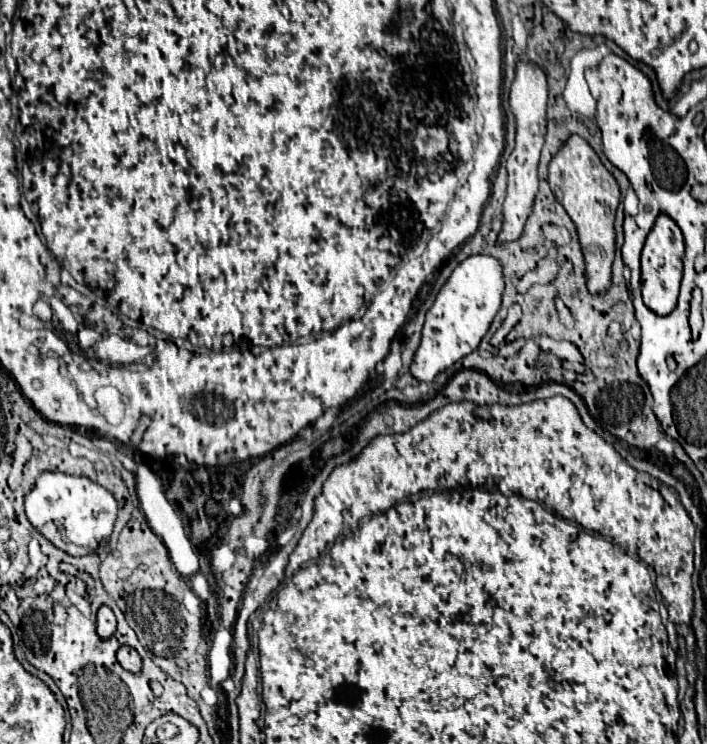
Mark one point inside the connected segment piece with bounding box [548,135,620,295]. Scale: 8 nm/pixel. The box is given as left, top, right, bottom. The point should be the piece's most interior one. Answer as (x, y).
(583, 186)

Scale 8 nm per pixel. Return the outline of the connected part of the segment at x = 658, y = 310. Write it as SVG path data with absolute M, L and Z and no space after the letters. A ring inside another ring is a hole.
M660 215L644 243L642 257L640 257L642 301L656 315L668 315L676 307L680 279L682 279L682 255L684 255L684 239L678 225L666 215Z

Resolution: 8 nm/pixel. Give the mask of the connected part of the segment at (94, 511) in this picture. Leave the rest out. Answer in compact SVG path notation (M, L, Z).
M44 471L30 493L24 497L24 509L28 521L58 549L68 555L98 553L108 543L116 521L114 495L84 475L68 475L60 471Z

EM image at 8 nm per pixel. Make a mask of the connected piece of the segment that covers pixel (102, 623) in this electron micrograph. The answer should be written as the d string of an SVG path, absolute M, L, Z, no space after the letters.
M102 605L98 609L98 635L102 639L108 639L114 635L114 631L116 631L116 615L108 605Z

